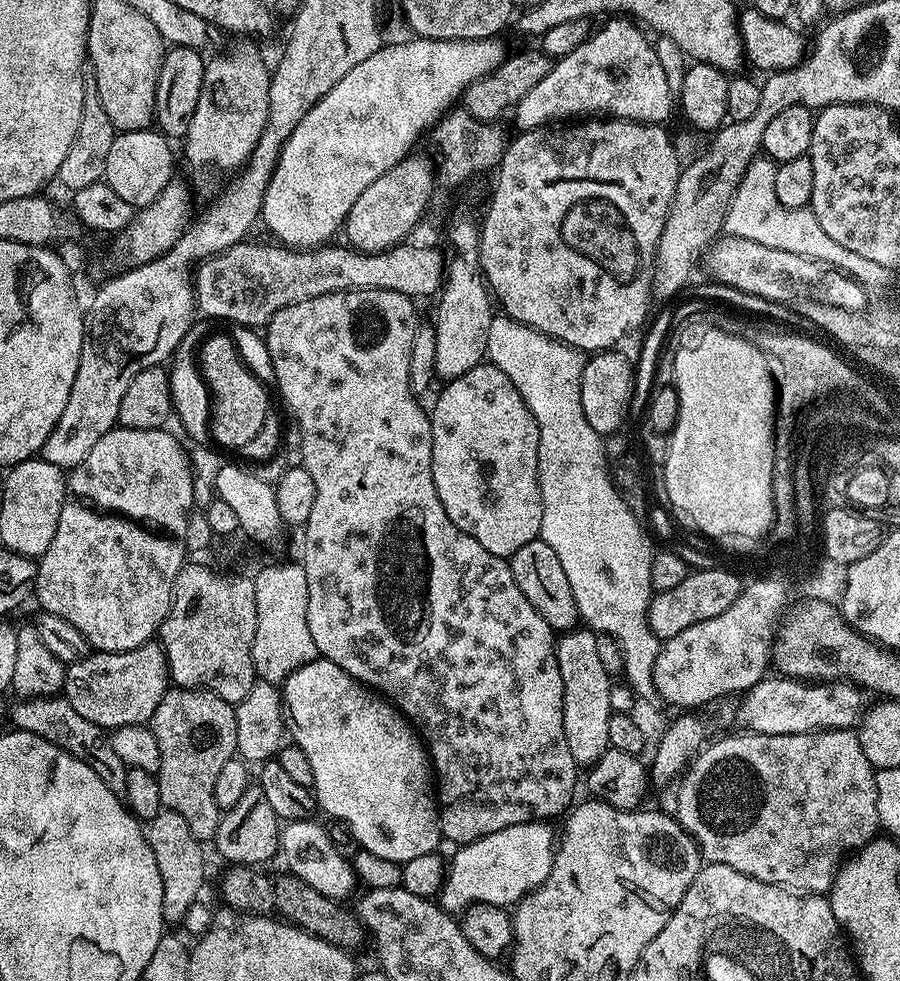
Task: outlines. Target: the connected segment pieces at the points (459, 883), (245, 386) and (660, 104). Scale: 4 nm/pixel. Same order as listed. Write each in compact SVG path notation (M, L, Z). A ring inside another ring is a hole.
M531 820L518 826L506 826L506 830L498 830L498 834L486 834L486 838L459 845L452 860L450 856L450 863L446 868L444 887L441 888L438 897L440 907L445 912L463 914L477 902L493 904L499 908L519 904L525 896L544 884L550 874L558 847L558 832L557 829L555 832L552 826L551 823L542 820Z
M212 334L199 347L199 372L211 396L210 436L224 448L243 450L246 442L258 434L262 422L270 415L268 392L260 380L244 365L236 344L228 336Z
M620 36L616 40L616 52L604 52L601 56L580 55L559 57L546 78L517 102L514 113L520 132L531 132L534 128L568 122L573 118L615 118L660 124L674 108L667 76L655 57L651 39Z

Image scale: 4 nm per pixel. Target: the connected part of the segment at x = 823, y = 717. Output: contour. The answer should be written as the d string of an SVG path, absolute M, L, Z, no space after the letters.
M772 674L743 693L738 704L738 721L742 727L756 732L757 737L802 736L825 728L852 730L866 711L863 695L865 693L857 685L846 680L805 682Z

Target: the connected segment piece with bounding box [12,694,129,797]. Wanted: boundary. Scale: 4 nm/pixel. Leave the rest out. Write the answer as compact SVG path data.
M60 694L33 696L16 703L20 704L13 706L12 720L19 731L38 734L38 738L46 738L46 742L54 742L54 746L78 754L81 760L87 760L94 774L98 774L98 778L102 778L102 782L106 782L116 796L123 797L129 767L122 762L122 758L118 758L118 754L114 754L105 729L99 728L94 722L86 722L86 718L82 718L82 714L78 714L78 710L74 710L74 706L70 706L70 702Z

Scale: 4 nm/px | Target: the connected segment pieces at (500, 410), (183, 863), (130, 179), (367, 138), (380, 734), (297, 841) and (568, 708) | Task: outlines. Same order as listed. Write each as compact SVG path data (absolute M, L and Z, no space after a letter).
M482 362L474 366L474 370L466 370L458 378L447 381L443 385L440 397L436 400L436 405L430 408L430 419L432 421L432 477L438 498L454 526L458 526L460 532L470 534L478 546L490 550L490 554L510 558L526 542L534 542L540 535L542 526L542 498L540 497L540 479L538 478L538 422L535 421L534 414L529 410L522 394L515 388L510 378L489 362Z
M161 810L153 820L147 821L146 835L162 874L162 914L169 925L188 916L204 888L204 852L202 842L192 833L186 818L177 812Z
M143 128L133 132L117 132L106 157L103 183L108 184L110 190L114 190L114 194L118 194L118 198L122 198L122 202L130 202L130 206L134 210L142 209L147 204L153 204L158 198L158 194L162 194L162 190L166 190L166 186L173 183L174 180L171 147L173 148L173 145L168 137L160 135L159 131L152 128Z
M411 38L401 44L385 43L377 52L358 62L294 126L280 150L266 198L262 202L262 224L273 232L281 245L293 250L315 250L327 245L335 232L343 229L358 194L370 182L382 178L390 166L402 162L413 151L420 135L453 107L460 91L475 80L483 81L501 64L500 40L425 40Z
M317 658L285 678L282 707L291 739L314 769L312 788L319 811L332 816L328 818L333 821L347 824L363 851L402 866L410 858L422 858L422 854L439 849L440 809L427 747L417 729L389 701L334 666L334 662Z
M315 819L293 820L285 823L280 830L279 855L284 855L288 863L287 871L312 886L314 890L326 898L337 902L347 901L346 898L358 888L356 871L352 869L352 861L347 856L338 854L334 842L330 842L327 827L316 824Z
M584 626L563 633L556 641L556 661L562 673L562 730L566 734L566 746L570 746L570 754L576 765L594 765L609 750L610 718L614 714L610 706L610 690L614 680L598 658L597 633Z

